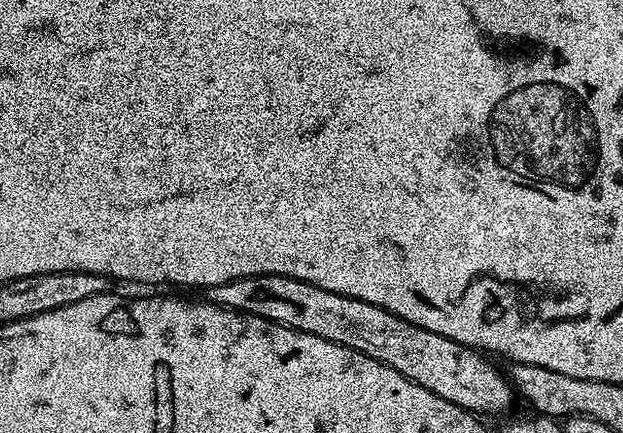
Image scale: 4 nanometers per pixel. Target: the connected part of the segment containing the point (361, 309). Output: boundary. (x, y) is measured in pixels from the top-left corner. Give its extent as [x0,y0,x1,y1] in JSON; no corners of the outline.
[206,275,513,413]

